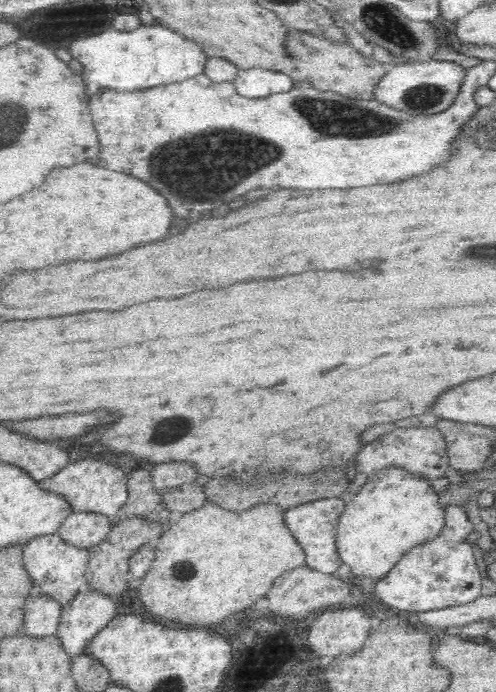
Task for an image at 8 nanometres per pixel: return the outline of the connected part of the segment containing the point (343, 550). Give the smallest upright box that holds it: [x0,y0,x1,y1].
[337,466,445,580]

